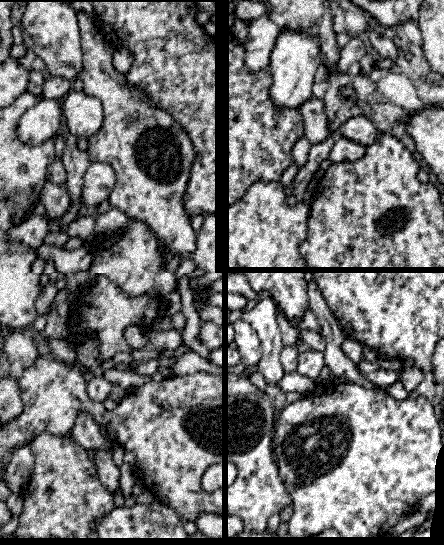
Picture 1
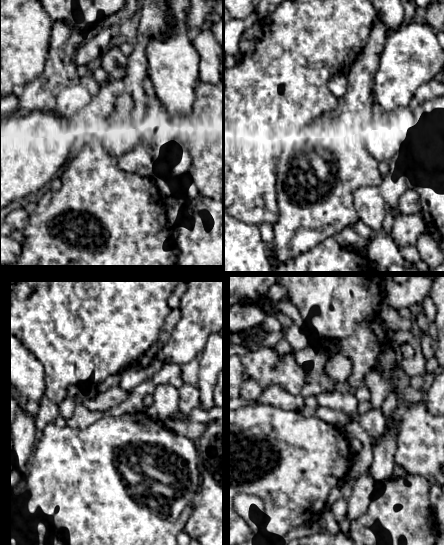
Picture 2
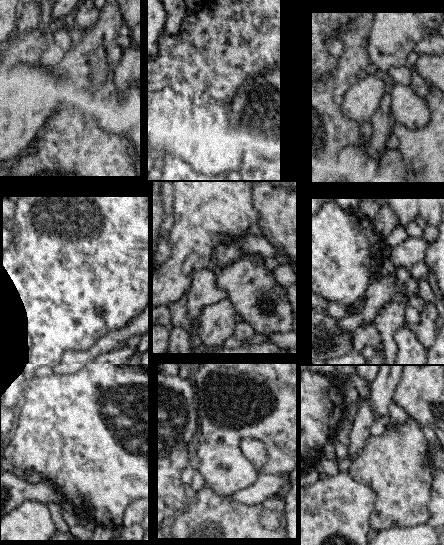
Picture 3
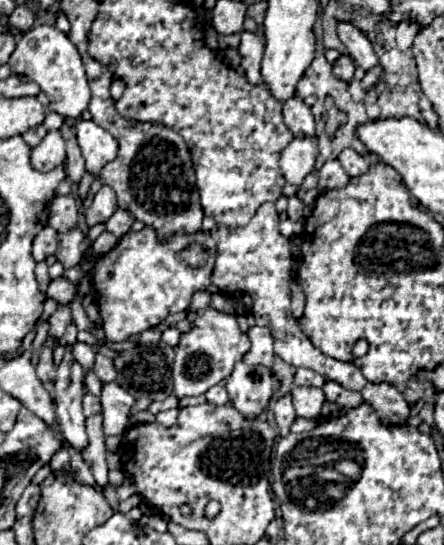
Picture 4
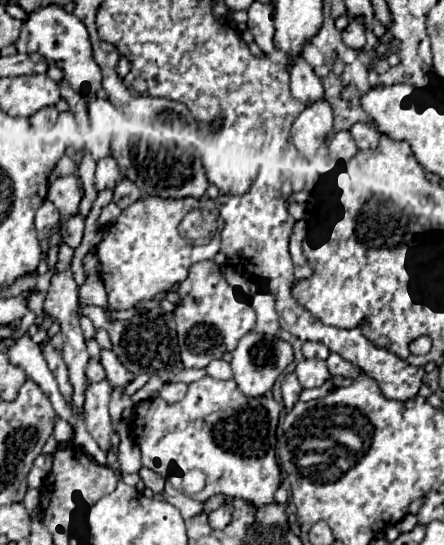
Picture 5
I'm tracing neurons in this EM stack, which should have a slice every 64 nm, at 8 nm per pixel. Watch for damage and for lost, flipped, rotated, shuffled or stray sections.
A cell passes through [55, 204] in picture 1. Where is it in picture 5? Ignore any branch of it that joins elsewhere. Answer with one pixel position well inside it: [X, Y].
[71, 231]

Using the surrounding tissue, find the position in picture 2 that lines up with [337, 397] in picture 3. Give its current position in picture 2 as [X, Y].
[342, 448]

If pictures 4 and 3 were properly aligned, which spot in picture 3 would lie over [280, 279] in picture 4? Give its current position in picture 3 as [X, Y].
[180, 218]

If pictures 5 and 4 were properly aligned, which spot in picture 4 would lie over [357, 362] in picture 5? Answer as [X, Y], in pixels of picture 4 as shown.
[352, 391]

